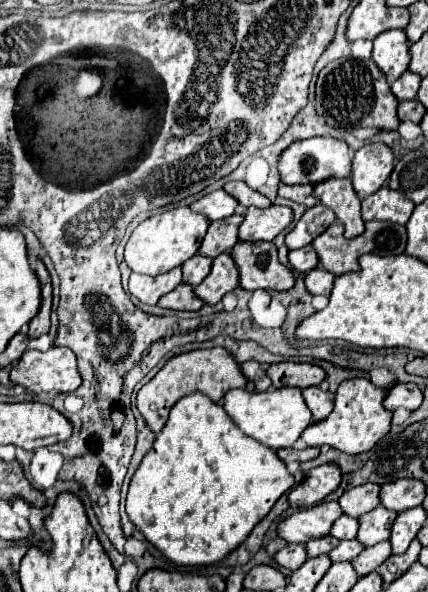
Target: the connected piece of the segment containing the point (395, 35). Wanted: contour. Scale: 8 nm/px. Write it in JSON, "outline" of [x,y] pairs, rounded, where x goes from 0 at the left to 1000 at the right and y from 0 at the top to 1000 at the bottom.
{"outline":[[[904,51],[871,68],[871,101],[904,128],[909,142],[923,139],[956,111],[956,74],[942,51]]]}

